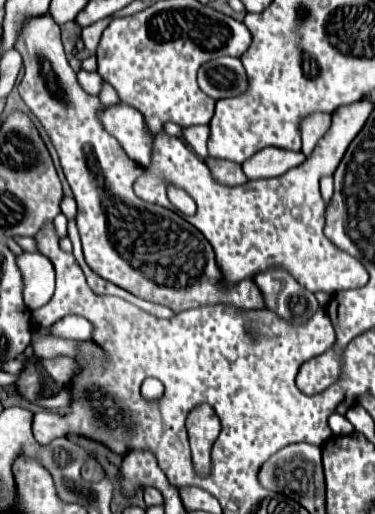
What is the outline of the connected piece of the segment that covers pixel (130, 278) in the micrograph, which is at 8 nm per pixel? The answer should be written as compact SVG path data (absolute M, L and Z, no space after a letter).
M36 17L30 19L22 35L16 43L16 49L20 51L24 59L24 79L18 85L20 97L24 103L30 107L30 111L40 119L44 129L48 131L58 157L60 165L64 169L64 175L72 187L74 199L78 203L78 231L82 237L82 249L88 267L98 273L98 277L130 291L132 295L152 301L152 303L162 303L176 313L192 309L192 307L204 307L204 305L216 305L220 301L228 301L230 307L238 311L250 311L250 309L262 309L262 295L256 287L254 281L242 281L242 285L234 285L232 291L222 289L222 277L216 267L214 251L210 243L204 239L204 235L190 225L184 217L178 213L152 205L142 201L140 197L134 195L134 181L144 173L144 169L132 161L126 151L120 147L120 143L102 129L100 115L104 113L104 105L98 101L98 97L92 97L84 93L84 89L76 81L76 71L68 65L62 41L60 41L60 25L50 17Z

